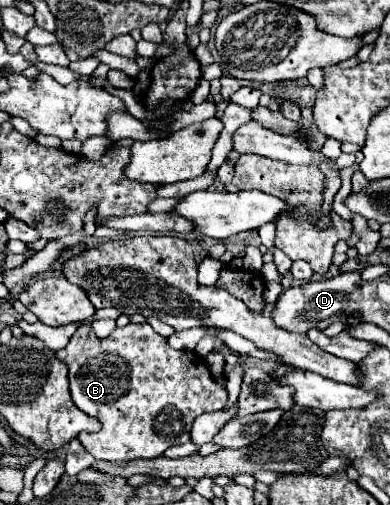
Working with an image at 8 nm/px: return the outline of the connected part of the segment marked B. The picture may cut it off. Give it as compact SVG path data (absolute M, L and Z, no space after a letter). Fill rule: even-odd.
M81 324L75 334L71 336L67 348L59 350L57 352L57 358L61 358L61 362L65 362L69 366L69 382L71 382L71 396L73 396L73 402L79 410L83 410L85 414L89 416L95 416L99 422L101 422L101 430L95 432L95 434L79 434L79 442L85 446L85 450L97 458L97 460L135 460L135 458L157 458L157 456L163 456L163 452L171 446L179 446L179 444L185 444L191 440L191 426L193 426L193 420L201 414L207 414L207 412L217 412L225 406L227 402L227 392L225 388L213 378L213 374L209 372L205 360L201 356L197 356L195 352L187 352L187 350L173 350L167 340L163 336L159 336L149 324L127 324L125 328L115 328L107 338L99 340L95 334L93 334L93 328L89 324Z

